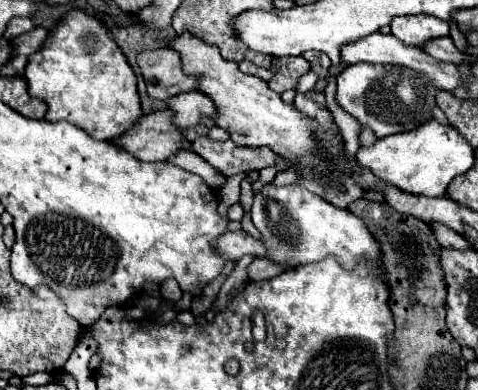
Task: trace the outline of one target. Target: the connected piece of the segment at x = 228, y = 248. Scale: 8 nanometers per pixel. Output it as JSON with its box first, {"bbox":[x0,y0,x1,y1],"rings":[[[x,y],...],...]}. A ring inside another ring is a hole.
{"bbox":[216,231,268,261],"rings":[[[246,231],[224,233],[224,237],[216,239],[216,249],[220,249],[222,255],[226,255],[228,259],[234,259],[234,261],[240,259],[242,255],[252,255],[252,257],[266,257],[268,255],[264,241],[254,239]]]}

